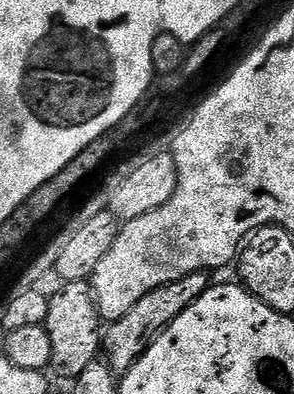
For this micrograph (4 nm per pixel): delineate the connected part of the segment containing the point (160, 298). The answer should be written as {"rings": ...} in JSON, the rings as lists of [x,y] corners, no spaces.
{"rings":[[[210,273],[190,274],[181,280],[173,280],[173,284],[165,284],[149,292],[149,296],[141,296],[141,300],[133,304],[128,314],[106,327],[102,349],[105,351],[107,365],[115,371],[116,375],[126,374],[127,369],[146,352],[154,338],[170,322],[177,320],[177,316],[181,316],[181,312],[185,312],[185,308],[189,308],[189,304],[193,304],[193,300],[201,297],[211,285],[213,285],[213,278]]]}

